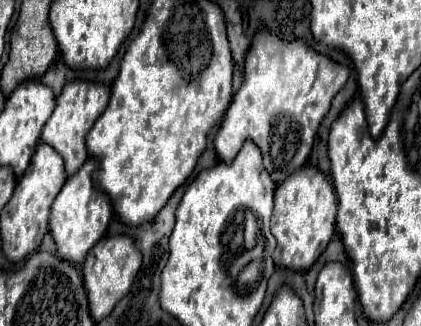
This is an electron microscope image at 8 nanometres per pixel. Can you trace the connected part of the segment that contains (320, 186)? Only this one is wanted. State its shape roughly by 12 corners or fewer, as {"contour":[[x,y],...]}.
{"contour":[[315,166],[275,190],[275,264],[305,272],[335,232],[337,198]]}

